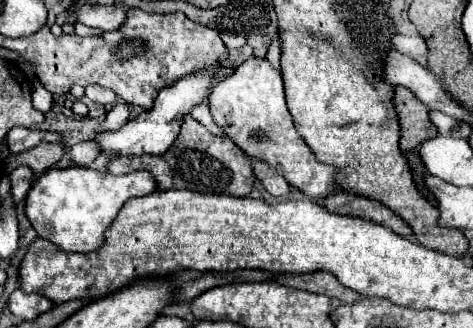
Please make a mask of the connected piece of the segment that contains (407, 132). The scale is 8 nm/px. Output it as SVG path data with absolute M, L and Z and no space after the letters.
M396 87L394 105L396 105L400 127L402 127L400 149L404 153L418 149L424 141L438 135L434 123L428 117L430 109L424 107L424 103L420 103L412 95L412 91L408 91L406 87Z

